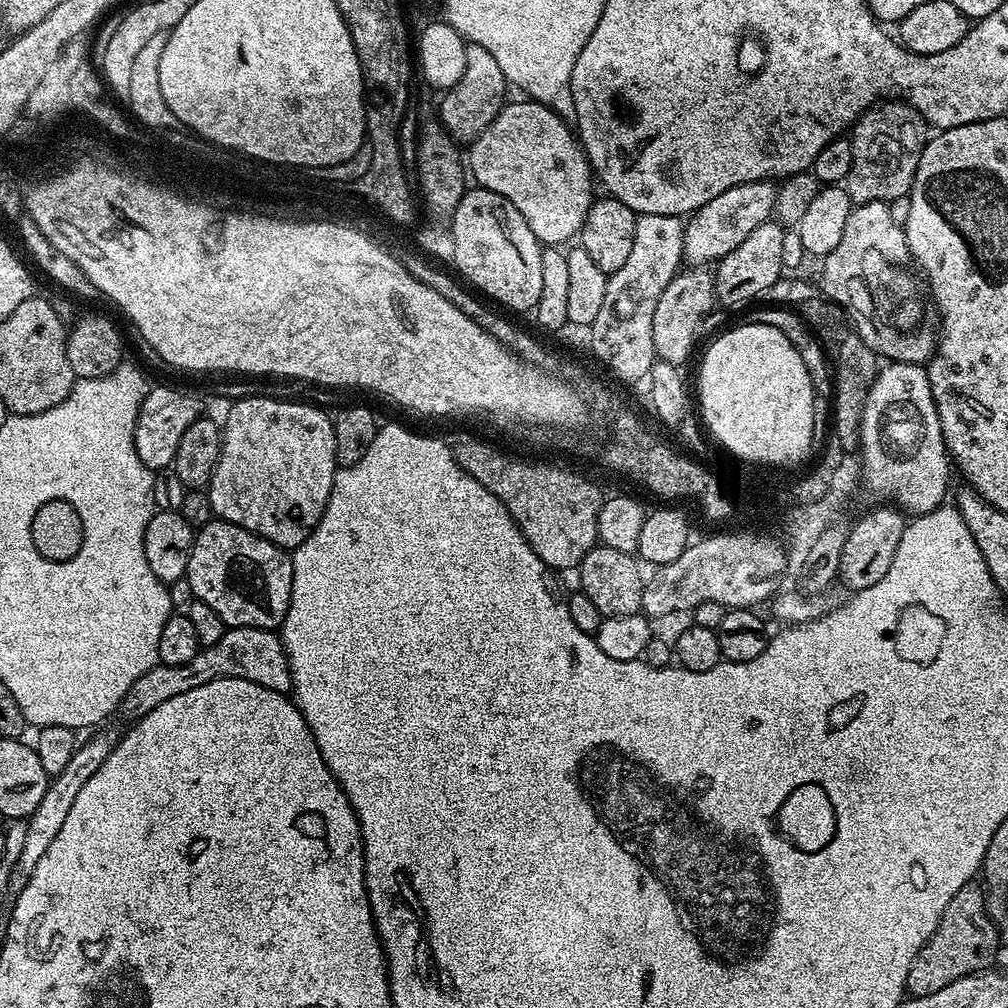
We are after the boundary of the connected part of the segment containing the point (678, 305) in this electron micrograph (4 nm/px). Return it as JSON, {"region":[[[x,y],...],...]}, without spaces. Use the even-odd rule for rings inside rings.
{"region":[[[688,266],[672,277],[654,306],[654,350],[661,361],[683,366],[696,344],[696,327],[714,305],[714,276],[707,267]]]}

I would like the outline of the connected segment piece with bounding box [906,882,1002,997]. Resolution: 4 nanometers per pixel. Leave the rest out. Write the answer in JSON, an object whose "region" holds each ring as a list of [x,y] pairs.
{"region":[[[973,882],[962,886],[954,898],[950,898],[950,906],[942,910],[942,918],[936,927],[936,933],[924,944],[924,949],[916,955],[910,966],[908,975],[909,997],[925,996],[942,990],[942,986],[950,986],[950,982],[958,982],[958,978],[973,976],[976,972],[987,972],[996,960],[996,951],[1001,951],[1000,936],[986,910],[983,887]]]}

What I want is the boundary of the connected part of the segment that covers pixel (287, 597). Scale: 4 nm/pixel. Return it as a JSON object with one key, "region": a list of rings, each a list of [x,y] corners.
{"region":[[[214,518],[195,533],[186,573],[191,595],[206,602],[228,628],[279,629],[292,605],[292,557],[237,524]]]}

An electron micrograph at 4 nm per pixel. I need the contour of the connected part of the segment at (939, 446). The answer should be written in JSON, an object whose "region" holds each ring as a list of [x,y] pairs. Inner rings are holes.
{"region":[[[888,362],[877,371],[876,380],[870,386],[870,394],[866,398],[864,412],[860,416],[860,442],[858,449],[858,464],[862,469],[862,483],[864,488],[872,496],[877,496],[877,501],[891,502],[895,507],[903,510],[908,514],[919,514],[921,512],[933,512],[935,508],[941,507],[945,503],[944,495],[948,492],[948,475],[954,472],[953,465],[950,463],[948,455],[948,448],[944,445],[944,435],[942,434],[942,426],[940,425],[940,415],[936,409],[936,403],[932,397],[932,387],[928,381],[928,370],[924,364],[897,364],[895,362]],[[889,420],[892,424],[904,423],[904,444],[888,444],[884,445],[884,431],[887,430]]]}

